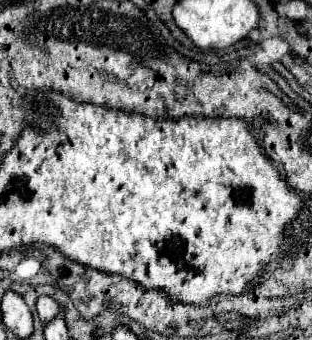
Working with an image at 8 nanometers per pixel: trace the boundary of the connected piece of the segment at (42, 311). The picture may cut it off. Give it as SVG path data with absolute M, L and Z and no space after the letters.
M40 296L36 308L38 308L38 316L40 316L42 324L48 324L50 320L54 320L60 314L58 302L54 298L50 298L50 296Z

